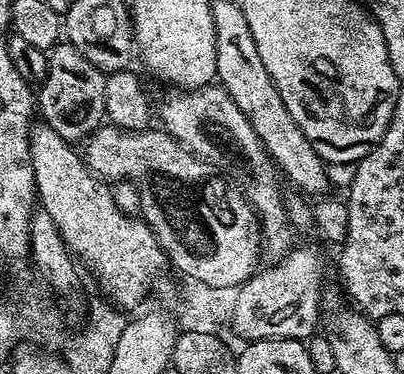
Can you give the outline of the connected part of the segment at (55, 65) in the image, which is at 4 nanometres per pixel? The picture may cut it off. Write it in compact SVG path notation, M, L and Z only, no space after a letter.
M60 43L50 50L47 58L47 77L37 89L37 109L42 124L53 127L61 139L72 143L86 142L87 138L104 124L105 83L107 74L103 73L77 47L70 43Z

